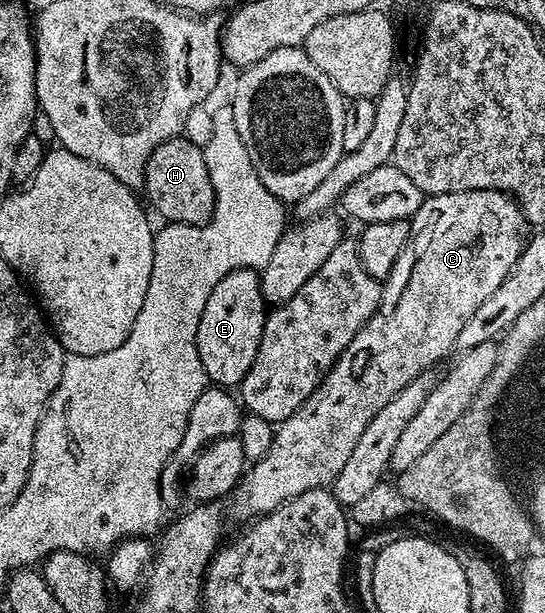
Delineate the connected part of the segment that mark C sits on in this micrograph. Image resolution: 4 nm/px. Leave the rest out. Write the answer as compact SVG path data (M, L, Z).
M468 190L467 192L445 192L439 196L427 195L423 199L420 210L416 210L416 214L410 217L408 223L410 237L406 239L404 250L400 250L400 256L396 258L392 270L386 275L382 284L382 301L378 304L377 312L372 314L370 321L358 331L356 336L352 338L352 342L348 342L348 346L342 351L337 362L327 370L326 376L318 383L318 389L303 402L300 410L296 410L296 414L292 414L287 420L281 421L275 427L272 446L264 454L264 458L253 461L247 467L246 471L242 473L241 480L230 493L228 497L230 512L236 519L246 520L245 522L253 521L257 517L266 516L272 510L276 510L286 500L296 498L308 490L333 485L336 474L340 474L340 470L344 470L348 458L352 455L352 449L356 447L356 441L360 439L360 434L364 434L368 422L372 422L372 418L376 418L376 414L380 414L380 410L384 410L384 406L388 406L388 402L392 402L394 395L400 390L404 390L404 386L408 386L408 382L412 382L412 378L433 369L435 367L433 364L437 360L442 360L450 351L455 351L458 335L464 330L464 322L468 322L468 318L472 318L472 314L476 314L476 310L480 310L480 306L486 304L488 298L492 298L492 294L496 294L500 282L504 282L506 275L514 269L514 263L520 258L528 239L526 216L518 207L517 200L505 192L497 192L496 190Z

